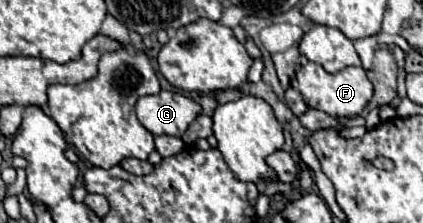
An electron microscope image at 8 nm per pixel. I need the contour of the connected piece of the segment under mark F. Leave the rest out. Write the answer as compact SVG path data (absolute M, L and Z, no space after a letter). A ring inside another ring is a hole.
M306 63L296 69L296 79L298 79L298 91L302 93L308 107L320 109L324 113L332 113L336 117L360 115L360 111L368 105L368 101L372 99L372 93L374 93L374 87L362 67L346 67L346 69L330 75L324 71L322 65Z

